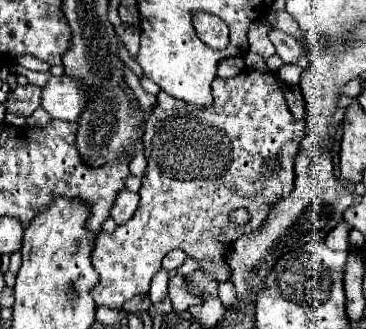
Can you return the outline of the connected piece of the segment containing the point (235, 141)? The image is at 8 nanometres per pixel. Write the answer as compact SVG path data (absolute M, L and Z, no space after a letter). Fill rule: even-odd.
M248 69L232 79L216 77L212 81L212 95L212 107L208 107L208 111L198 111L194 105L182 103L164 91L158 93L158 103L152 109L142 137L148 167L142 177L140 205L130 221L118 225L112 233L102 231L94 241L92 265L100 275L100 281L90 289L90 295L96 305L122 309L124 301L134 295L148 293L152 275L160 269L164 255L172 249L186 251L200 261L202 269L214 271L220 281L226 281L228 271L224 259L230 253L234 239L242 233L258 229L270 207L292 191L294 157L300 141L304 139L304 119L296 119L290 113L284 97L284 81L278 73ZM240 207L250 213L250 221L246 225L236 225L230 221L230 213Z

